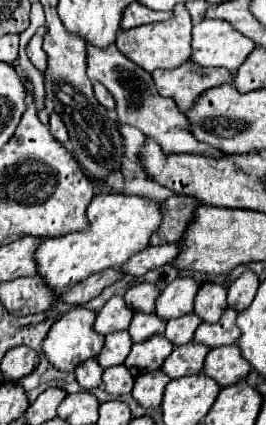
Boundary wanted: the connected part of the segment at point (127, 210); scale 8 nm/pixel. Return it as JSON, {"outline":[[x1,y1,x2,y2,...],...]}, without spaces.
{"outline":[[96,194,86,210,86,216,90,220,88,230,46,238,36,250,38,274,44,276,46,284,54,290,74,286,106,268,120,268,134,254,146,250,150,246,150,238,162,224,162,204,144,196]]}

